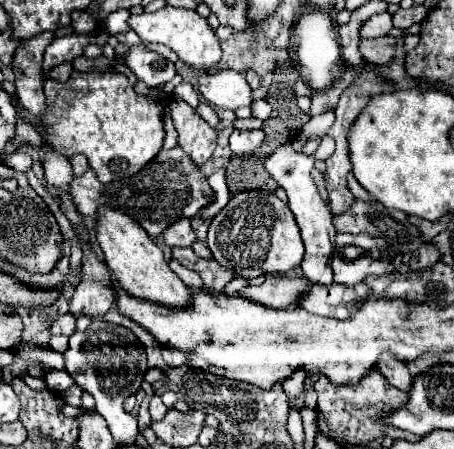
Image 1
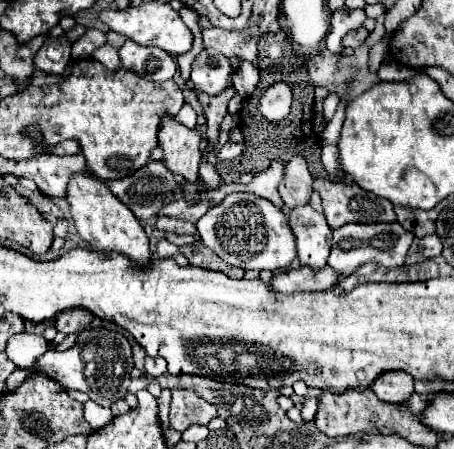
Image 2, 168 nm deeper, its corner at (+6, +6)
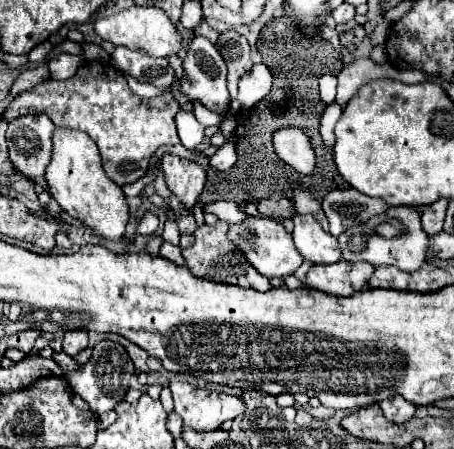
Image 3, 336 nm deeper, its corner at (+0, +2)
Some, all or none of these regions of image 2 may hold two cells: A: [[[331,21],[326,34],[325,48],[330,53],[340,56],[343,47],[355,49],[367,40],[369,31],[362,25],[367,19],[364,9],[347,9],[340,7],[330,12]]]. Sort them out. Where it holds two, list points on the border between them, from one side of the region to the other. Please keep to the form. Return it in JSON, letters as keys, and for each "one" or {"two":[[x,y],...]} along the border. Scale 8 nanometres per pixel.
{"A":{"two":[[362,27],[352,29],[345,34],[341,38],[343,46]]}}

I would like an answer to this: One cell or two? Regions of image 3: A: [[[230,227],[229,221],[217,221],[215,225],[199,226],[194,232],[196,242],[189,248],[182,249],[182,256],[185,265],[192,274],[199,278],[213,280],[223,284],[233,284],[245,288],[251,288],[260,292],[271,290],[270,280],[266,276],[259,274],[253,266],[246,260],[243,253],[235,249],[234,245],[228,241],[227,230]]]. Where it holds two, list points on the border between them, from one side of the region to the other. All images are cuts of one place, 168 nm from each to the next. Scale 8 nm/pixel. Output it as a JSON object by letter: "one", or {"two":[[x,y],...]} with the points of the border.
{"A":"one"}

